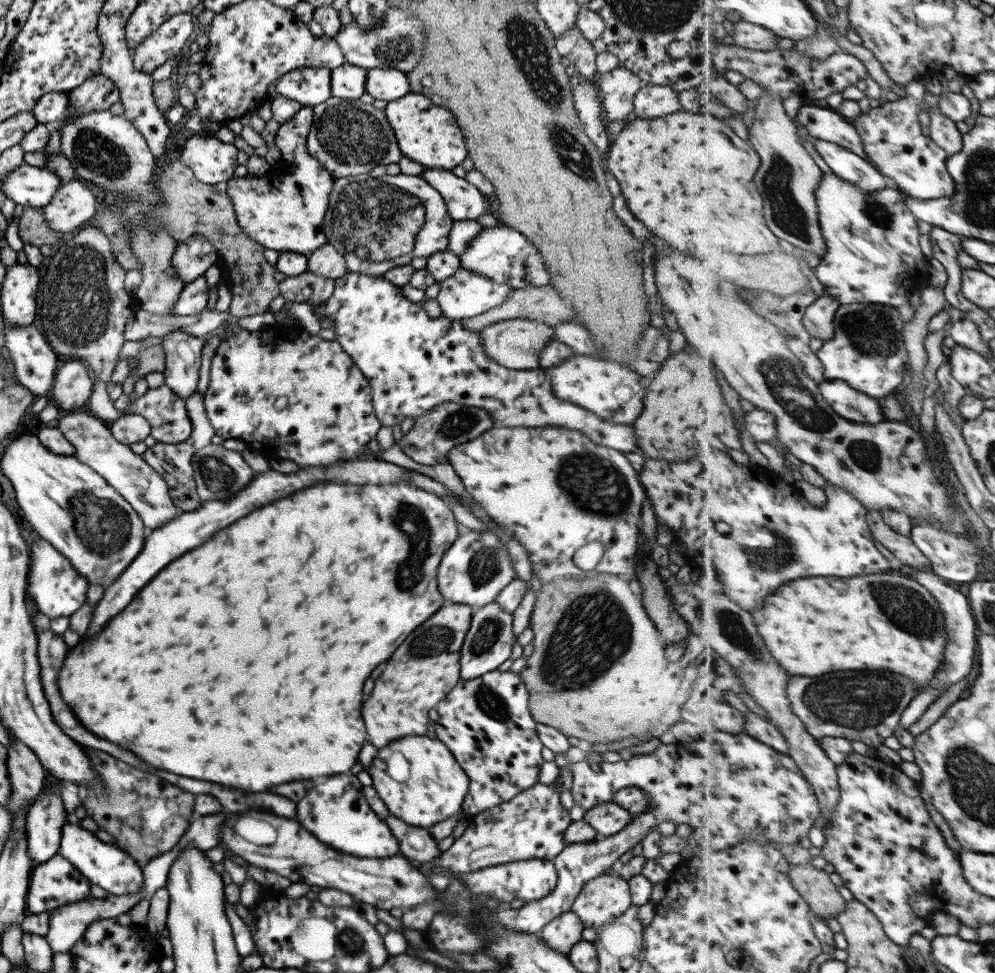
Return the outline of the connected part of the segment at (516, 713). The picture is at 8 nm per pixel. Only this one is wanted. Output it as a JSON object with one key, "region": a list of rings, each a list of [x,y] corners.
{"region":[[[491,670],[471,680],[457,681],[443,699],[437,704],[437,721],[431,724],[436,740],[451,752],[455,763],[468,779],[467,794],[463,797],[460,811],[468,818],[489,808],[508,802],[519,792],[537,783],[543,760],[541,742],[537,736],[536,722],[531,718],[527,706],[528,694],[520,676],[509,670]]]}

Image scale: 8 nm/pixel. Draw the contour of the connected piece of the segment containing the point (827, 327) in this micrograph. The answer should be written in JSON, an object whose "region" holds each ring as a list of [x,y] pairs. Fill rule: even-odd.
{"region":[[[824,294],[807,308],[803,325],[812,337],[821,339],[824,343],[835,338],[834,320],[840,306],[832,297]]]}

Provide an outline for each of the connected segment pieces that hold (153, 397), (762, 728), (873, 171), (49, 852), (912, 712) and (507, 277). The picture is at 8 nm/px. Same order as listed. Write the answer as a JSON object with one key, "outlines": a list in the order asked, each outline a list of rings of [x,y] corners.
{"outlines":[[[[165,384],[147,388],[133,405],[127,405],[130,413],[143,416],[151,431],[149,436],[158,444],[176,445],[191,433],[191,422],[187,418],[184,400],[170,392]]],[[[748,712],[745,714],[745,732],[749,733],[752,737],[762,741],[764,744],[771,746],[774,750],[781,752],[785,755],[790,755],[790,743],[787,737],[779,731],[779,727],[768,721],[765,717]]],[[[817,139],[814,148],[832,172],[846,181],[851,181],[869,192],[887,187],[887,178],[882,172],[879,172],[869,160],[861,158],[844,146]]],[[[46,773],[45,776],[45,788],[36,796],[36,802],[26,810],[24,821],[27,856],[35,867],[57,855],[61,828],[70,817],[63,811],[54,788],[61,786],[60,781]]],[[[914,568],[913,578],[919,581],[925,588],[931,591],[931,594],[935,596],[937,602],[939,602],[939,608],[943,610],[945,614],[945,628],[947,628],[947,646],[945,646],[945,659],[943,659],[943,665],[939,667],[939,671],[935,673],[935,677],[931,679],[929,687],[923,689],[923,692],[919,692],[918,695],[909,703],[905,712],[903,713],[901,726],[905,730],[909,730],[929,708],[929,704],[933,704],[941,692],[945,692],[948,686],[951,684],[957,684],[971,674],[973,666],[975,666],[975,646],[978,646],[978,634],[979,628],[977,626],[977,620],[973,616],[973,610],[971,610],[971,604],[969,604],[969,598],[949,586],[949,582],[938,573],[935,573],[933,568]]],[[[498,224],[495,227],[483,227],[458,256],[459,268],[472,274],[487,278],[491,283],[504,284],[509,289],[546,286],[551,282],[545,272],[537,250],[531,242],[515,229]]]]}

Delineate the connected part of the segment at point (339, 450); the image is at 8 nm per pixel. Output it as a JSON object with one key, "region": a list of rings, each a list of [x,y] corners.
{"region":[[[271,325],[263,330],[248,332],[238,326],[229,326],[223,336],[223,340],[216,346],[213,356],[211,356],[211,365],[209,366],[209,381],[206,392],[202,396],[203,408],[212,426],[214,434],[220,436],[223,440],[227,438],[237,438],[246,444],[253,453],[263,457],[266,460],[276,464],[290,462],[291,464],[301,466],[301,468],[327,468],[335,462],[345,462],[345,460],[372,460],[371,456],[363,453],[363,448],[369,440],[375,437],[377,429],[380,427],[379,420],[375,418],[372,409],[369,383],[362,372],[353,364],[350,356],[343,352],[341,345],[334,340],[324,340],[317,335],[305,334],[299,328],[287,328],[283,325]]]}

